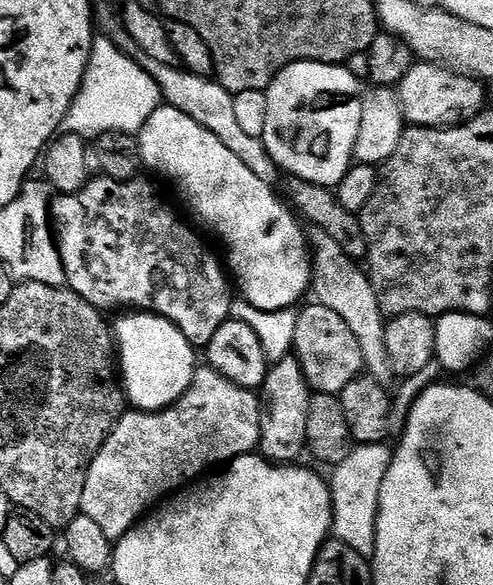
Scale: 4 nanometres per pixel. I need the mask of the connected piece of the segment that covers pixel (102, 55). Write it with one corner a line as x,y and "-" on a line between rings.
100,35
93,40
88,66
78,95
64,117
63,132
85,139
95,139
103,133
139,134
140,130
162,104
160,89
144,68
129,54
123,53
111,37

